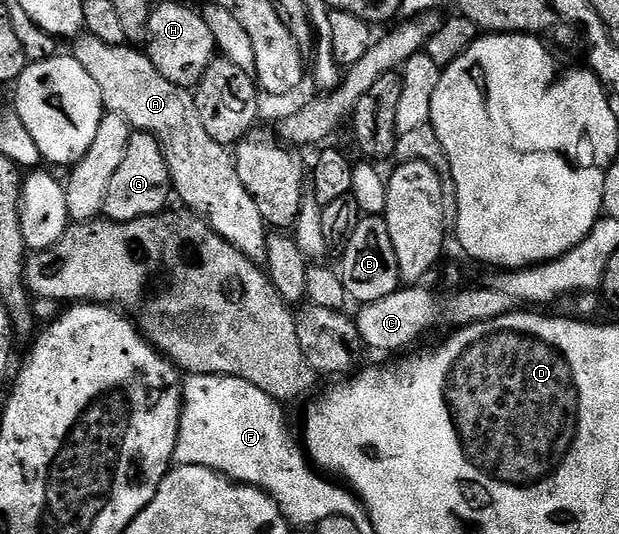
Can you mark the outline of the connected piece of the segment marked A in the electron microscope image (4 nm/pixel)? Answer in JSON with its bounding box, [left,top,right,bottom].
[70,35,269,262]

